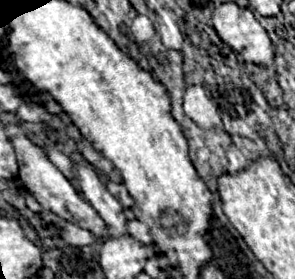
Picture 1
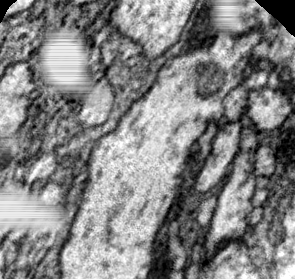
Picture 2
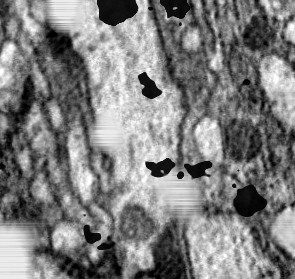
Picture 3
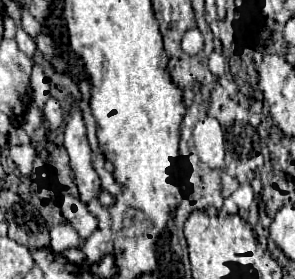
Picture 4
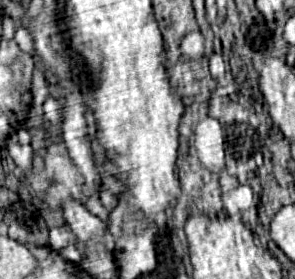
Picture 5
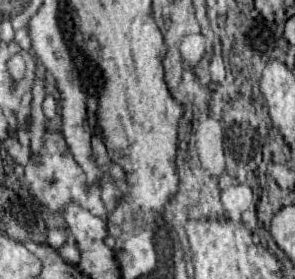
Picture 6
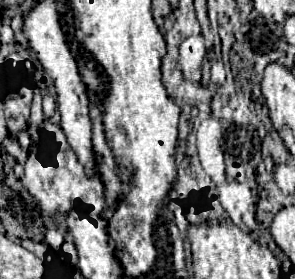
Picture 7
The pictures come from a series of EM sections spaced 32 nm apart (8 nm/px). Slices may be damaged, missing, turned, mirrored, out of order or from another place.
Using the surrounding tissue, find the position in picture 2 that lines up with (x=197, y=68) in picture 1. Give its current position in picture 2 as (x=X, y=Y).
(x=62, y=128)

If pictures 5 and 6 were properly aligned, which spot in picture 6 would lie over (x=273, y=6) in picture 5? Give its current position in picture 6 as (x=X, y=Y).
(x=273, y=6)

